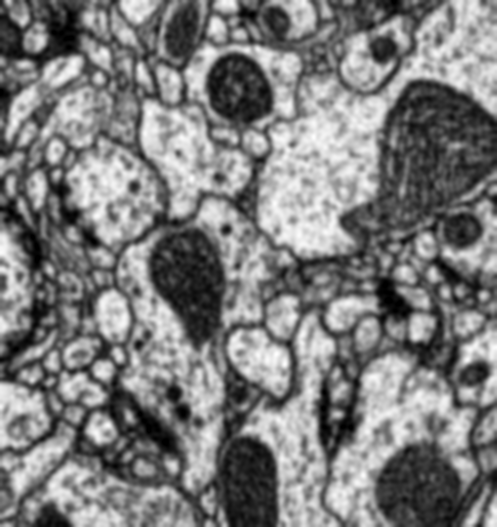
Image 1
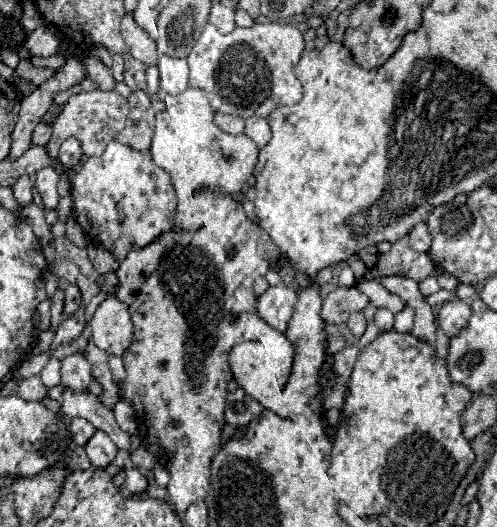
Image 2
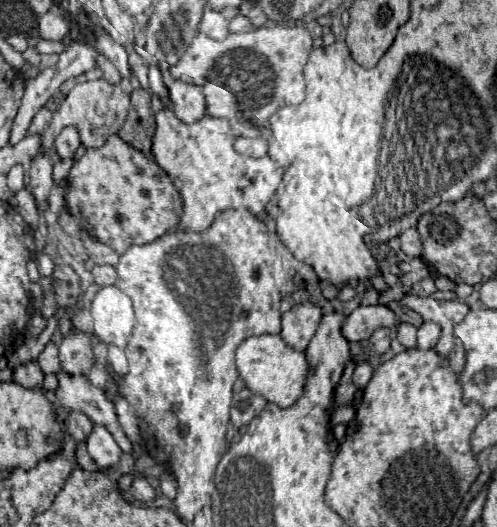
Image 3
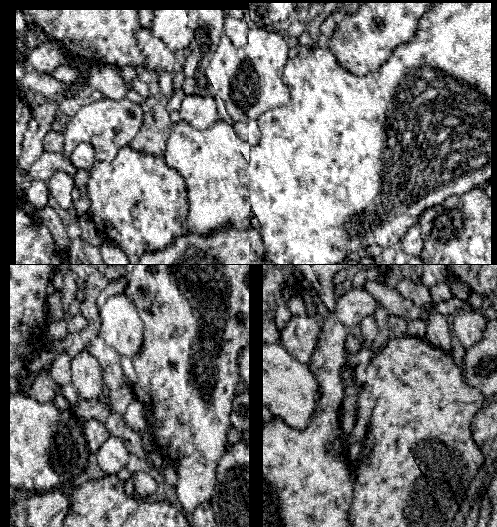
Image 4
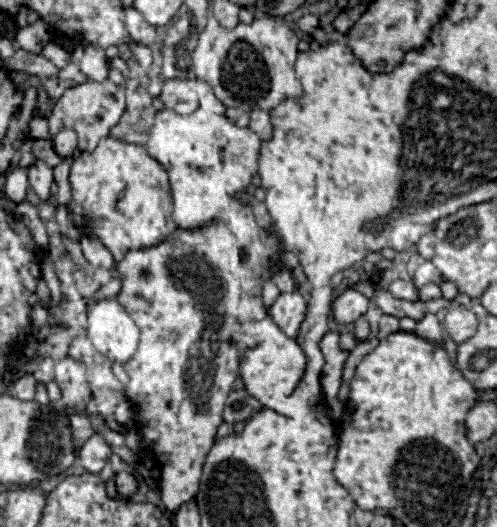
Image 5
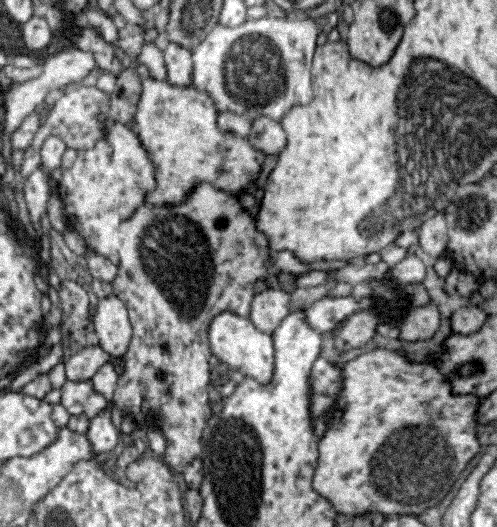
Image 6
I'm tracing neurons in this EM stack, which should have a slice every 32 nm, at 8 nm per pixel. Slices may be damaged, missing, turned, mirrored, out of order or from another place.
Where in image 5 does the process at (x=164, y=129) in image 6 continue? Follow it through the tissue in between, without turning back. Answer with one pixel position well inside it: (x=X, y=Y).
(x=211, y=178)

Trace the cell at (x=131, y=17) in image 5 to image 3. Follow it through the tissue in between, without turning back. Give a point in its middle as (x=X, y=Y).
(x=121, y=22)

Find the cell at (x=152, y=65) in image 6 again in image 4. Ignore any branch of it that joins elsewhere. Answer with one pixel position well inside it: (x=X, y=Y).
(x=165, y=78)

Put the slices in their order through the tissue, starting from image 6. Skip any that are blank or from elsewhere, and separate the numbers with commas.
6, 1, 3, 2, 4, 5

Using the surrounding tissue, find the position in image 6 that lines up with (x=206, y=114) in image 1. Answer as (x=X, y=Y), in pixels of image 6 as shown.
(x=215, y=99)

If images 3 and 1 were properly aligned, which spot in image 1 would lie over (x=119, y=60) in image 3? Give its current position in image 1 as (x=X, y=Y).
(x=104, y=60)

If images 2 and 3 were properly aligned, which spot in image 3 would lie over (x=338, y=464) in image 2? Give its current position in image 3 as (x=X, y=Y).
(x=338, y=477)

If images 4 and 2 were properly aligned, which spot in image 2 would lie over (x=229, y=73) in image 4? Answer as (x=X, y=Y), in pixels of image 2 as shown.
(x=215, y=62)

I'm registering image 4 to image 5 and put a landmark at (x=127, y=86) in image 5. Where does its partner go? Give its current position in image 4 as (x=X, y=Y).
(x=145, y=104)

